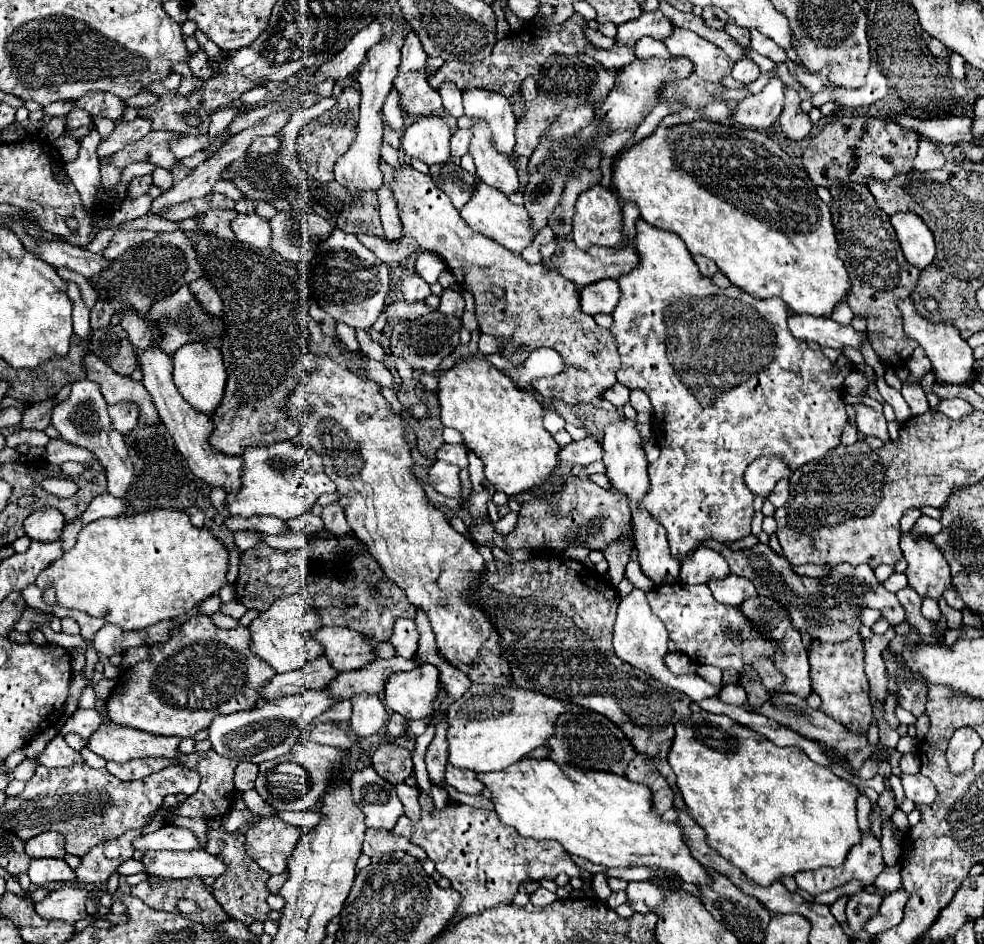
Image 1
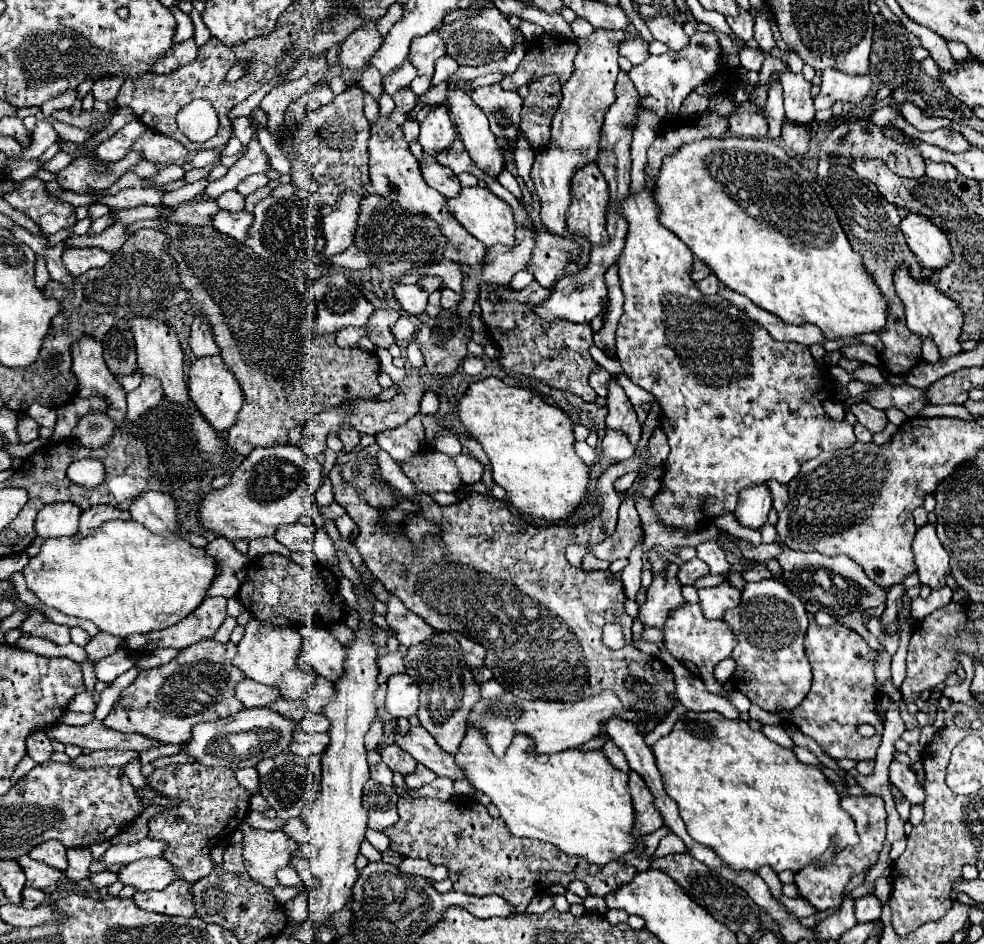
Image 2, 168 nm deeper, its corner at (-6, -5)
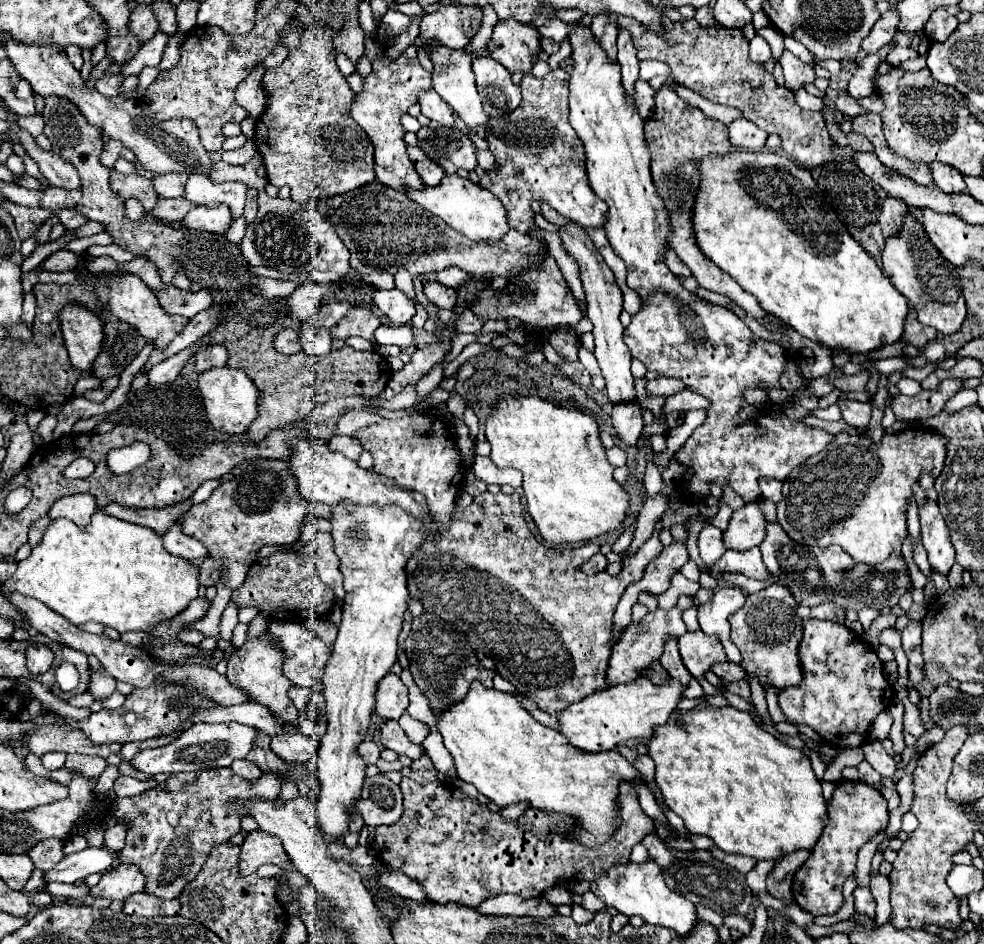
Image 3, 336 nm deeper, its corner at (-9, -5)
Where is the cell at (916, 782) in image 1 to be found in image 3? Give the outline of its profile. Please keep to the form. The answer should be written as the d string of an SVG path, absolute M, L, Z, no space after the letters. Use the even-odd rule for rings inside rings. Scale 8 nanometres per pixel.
M866 740L866 744L862 746L866 760L872 764L872 768L876 772L880 772L884 778L892 778L898 770L898 764L894 762L894 758L882 748L880 740Z

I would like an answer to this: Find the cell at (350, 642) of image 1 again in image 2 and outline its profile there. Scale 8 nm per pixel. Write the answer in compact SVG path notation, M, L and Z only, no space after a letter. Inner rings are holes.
M301 626L301 652L297 656L299 670L307 672L309 668L327 680L341 678L343 672L343 658L345 658L345 646L341 646L325 628L319 626Z

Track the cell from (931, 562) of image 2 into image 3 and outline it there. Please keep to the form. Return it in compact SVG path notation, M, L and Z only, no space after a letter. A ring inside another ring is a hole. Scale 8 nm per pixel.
M928 500L926 506L920 508L920 524L922 524L922 544L928 552L928 562L932 570L936 570L942 576L948 576L954 564L954 548L936 502Z

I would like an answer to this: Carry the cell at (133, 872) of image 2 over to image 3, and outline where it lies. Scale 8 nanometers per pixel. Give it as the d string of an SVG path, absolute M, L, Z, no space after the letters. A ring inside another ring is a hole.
M120 864L108 870L102 880L92 888L92 896L104 896L108 900L126 900L134 892L144 890L144 874L134 864Z

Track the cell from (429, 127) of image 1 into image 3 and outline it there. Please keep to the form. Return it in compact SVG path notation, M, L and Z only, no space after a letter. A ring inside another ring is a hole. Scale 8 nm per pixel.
M434 90L422 92L418 104L422 108L422 114L428 116L430 120L440 122L440 126L446 126L446 128L454 126L454 112L452 112L452 108Z

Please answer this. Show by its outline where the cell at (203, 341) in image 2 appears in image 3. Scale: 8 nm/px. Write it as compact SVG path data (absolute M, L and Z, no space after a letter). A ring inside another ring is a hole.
M198 340L198 350L196 350L196 370L204 372L216 366L226 366L228 360L228 352L222 344L202 344L202 340Z

